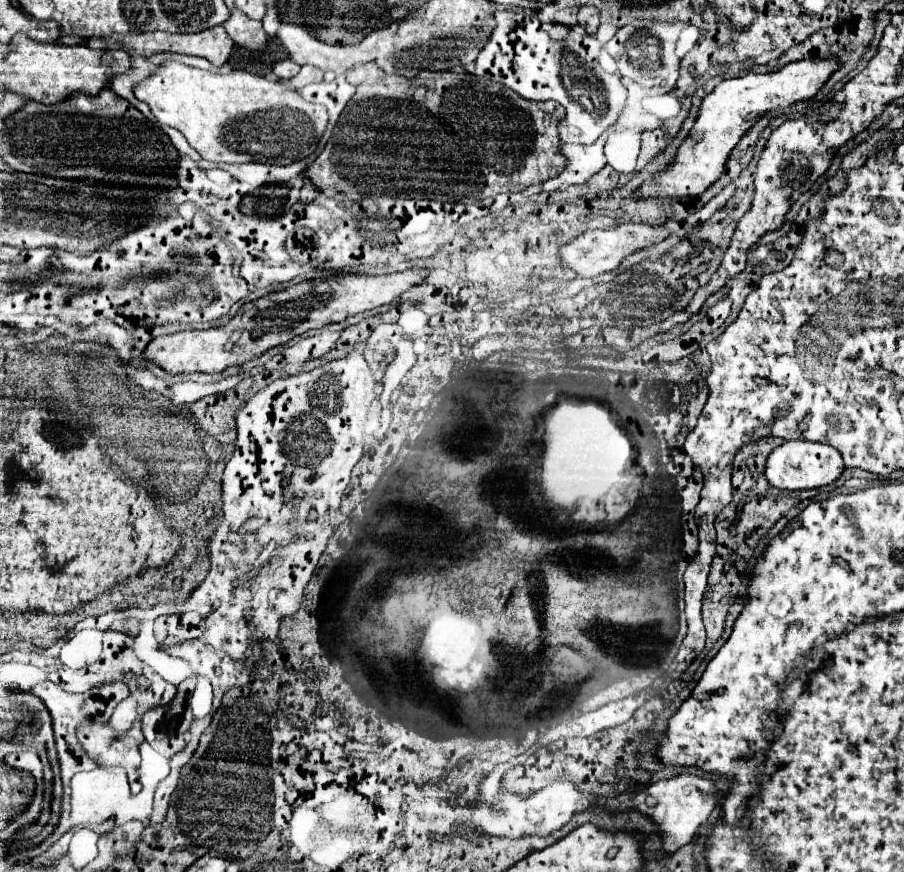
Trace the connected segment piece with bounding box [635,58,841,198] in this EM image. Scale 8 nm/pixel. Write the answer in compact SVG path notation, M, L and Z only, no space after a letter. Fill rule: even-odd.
M819 58L819 60L797 60L789 62L777 72L769 74L753 74L747 72L741 78L723 80L715 86L711 94L705 96L697 122L681 144L675 162L663 172L657 174L651 182L645 182L637 192L635 198L679 198L679 196L699 196L705 192L725 170L725 164L733 152L733 148L741 142L747 130L769 110L787 108L797 102L805 102L813 98L829 80L833 72L839 70L837 58Z

